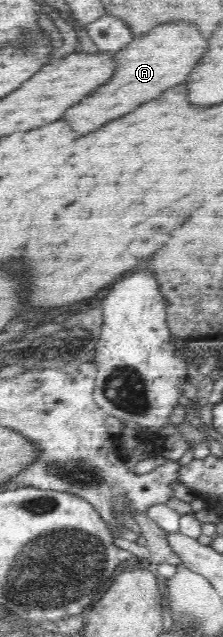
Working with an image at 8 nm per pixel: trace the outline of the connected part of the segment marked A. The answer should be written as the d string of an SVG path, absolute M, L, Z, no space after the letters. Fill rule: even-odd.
M169 22L153 28L149 34L135 36L119 52L114 53L117 68L113 71L113 78L95 90L79 104L71 106L69 112L63 114L63 120L71 124L75 134L89 134L113 118L125 116L133 112L139 104L157 98L167 88L185 82L197 60L205 54L207 40L199 34L193 24L187 22Z

